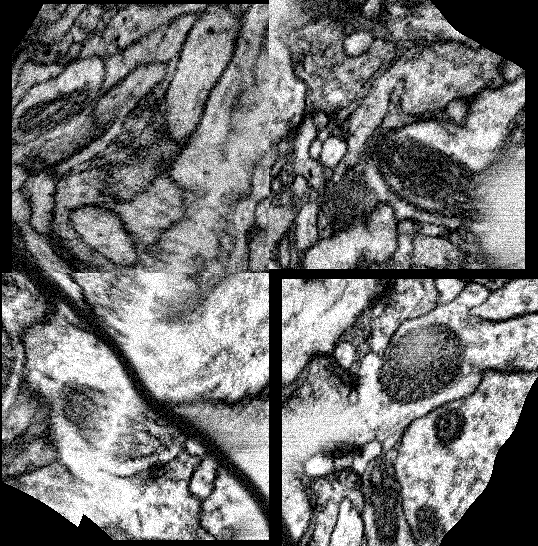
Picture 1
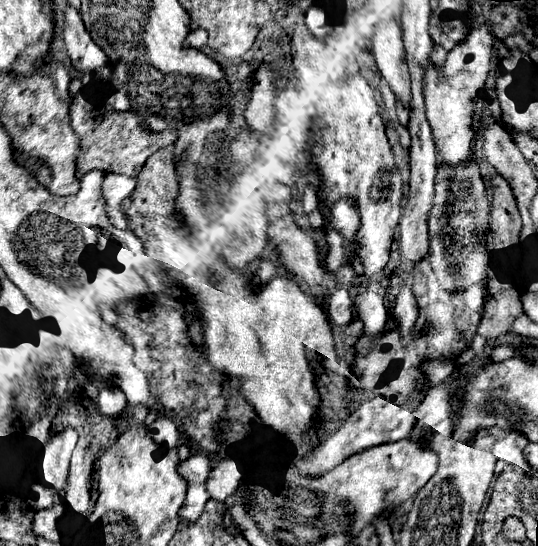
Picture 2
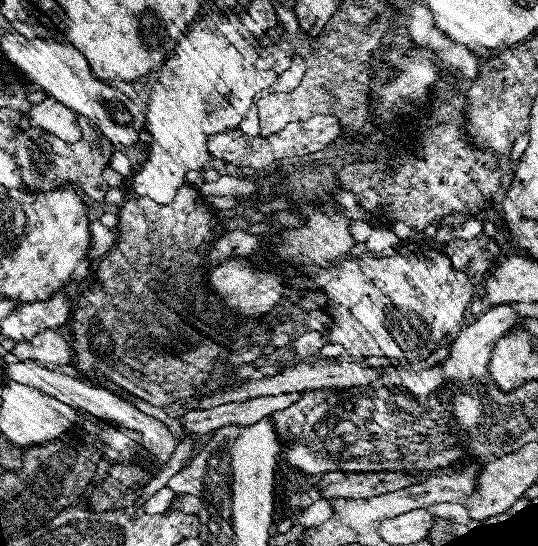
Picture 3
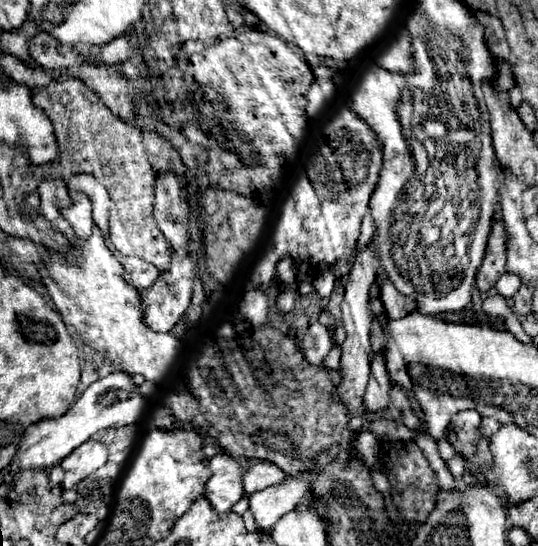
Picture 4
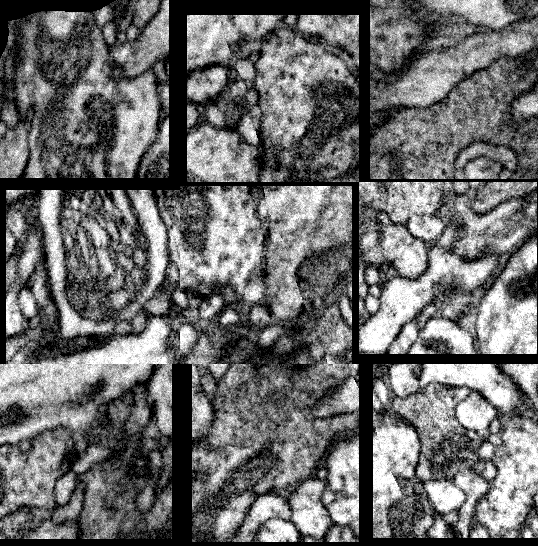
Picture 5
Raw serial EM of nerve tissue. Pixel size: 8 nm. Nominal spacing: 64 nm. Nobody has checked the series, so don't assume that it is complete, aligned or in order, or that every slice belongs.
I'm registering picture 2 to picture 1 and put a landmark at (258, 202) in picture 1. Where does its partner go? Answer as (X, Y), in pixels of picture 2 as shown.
(349, 243)

